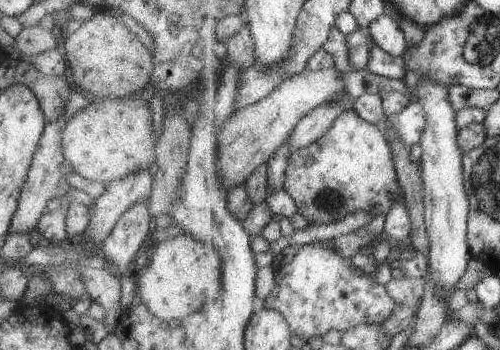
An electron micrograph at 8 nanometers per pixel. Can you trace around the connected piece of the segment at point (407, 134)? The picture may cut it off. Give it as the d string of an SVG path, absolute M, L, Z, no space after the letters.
M412 101L407 109L403 109L397 115L387 117L386 121L391 123L391 127L395 129L395 133L399 135L399 139L407 145L413 147L420 143L425 127L427 127L427 113L423 109L423 105L419 101Z

